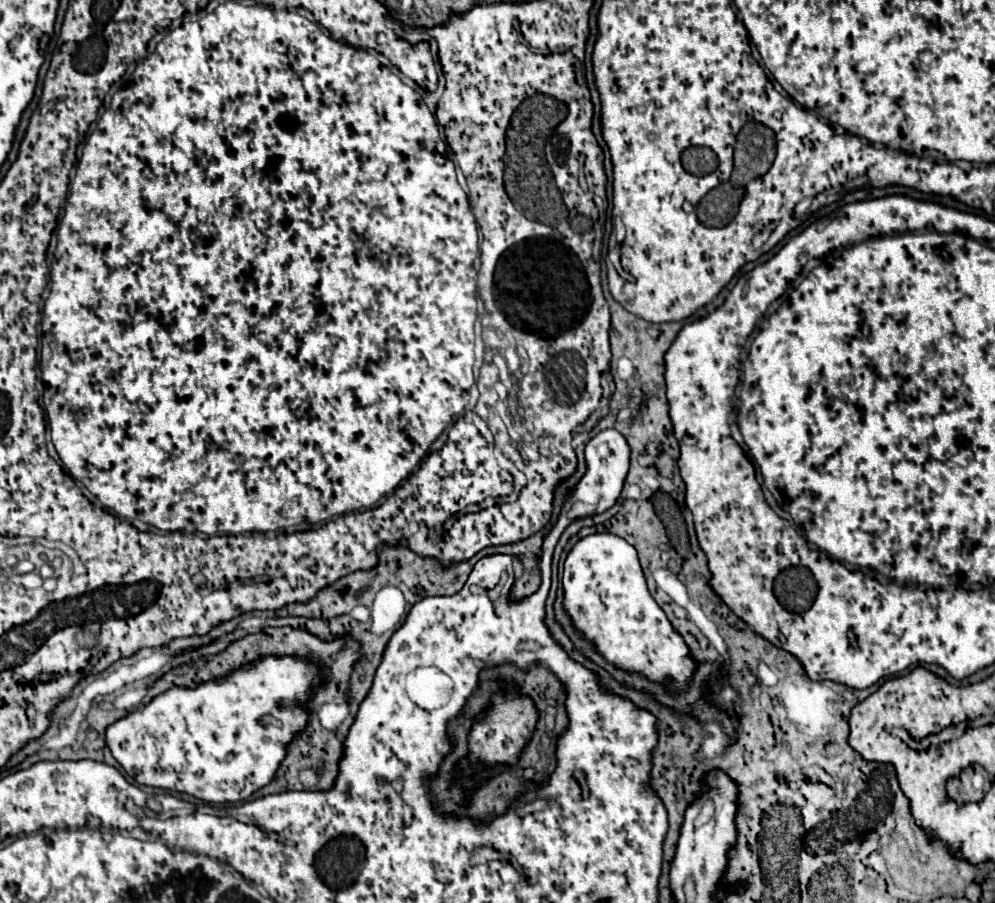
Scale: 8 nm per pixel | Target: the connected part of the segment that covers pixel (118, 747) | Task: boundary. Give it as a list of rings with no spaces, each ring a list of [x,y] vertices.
[[[267,656],[267,658],[259,660],[259,662],[253,662],[253,664],[245,666],[245,668],[235,670],[233,674],[229,674],[225,678],[205,682],[205,684],[197,686],[195,690],[189,690],[189,688],[171,688],[165,694],[159,694],[147,706],[131,712],[129,716],[125,716],[125,718],[117,720],[115,724],[111,724],[107,728],[107,744],[109,744],[109,750],[115,756],[115,760],[139,784],[153,786],[153,788],[165,788],[165,790],[185,792],[185,794],[191,794],[191,796],[195,796],[199,800],[215,802],[215,804],[241,802],[241,800],[247,800],[253,792],[257,792],[259,788],[263,788],[265,784],[269,784],[273,780],[275,770],[279,768],[281,760],[285,758],[285,744],[289,744],[289,740],[293,740],[293,732],[297,732],[297,728],[305,728],[305,724],[307,724],[307,712],[303,710],[303,702],[309,698],[309,690],[315,684],[319,684],[319,666],[315,662],[301,660],[301,658],[289,658],[289,656],[283,656],[283,658]]]

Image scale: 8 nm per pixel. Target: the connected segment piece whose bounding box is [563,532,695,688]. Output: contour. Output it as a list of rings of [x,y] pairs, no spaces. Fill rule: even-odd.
[[[593,534],[579,540],[565,560],[563,572],[565,610],[573,624],[591,640],[609,662],[625,670],[641,672],[649,680],[663,682],[663,678],[681,680],[677,688],[687,686],[695,662],[689,658],[689,648],[673,630],[665,612],[651,598],[637,552],[623,538],[613,534]]]

